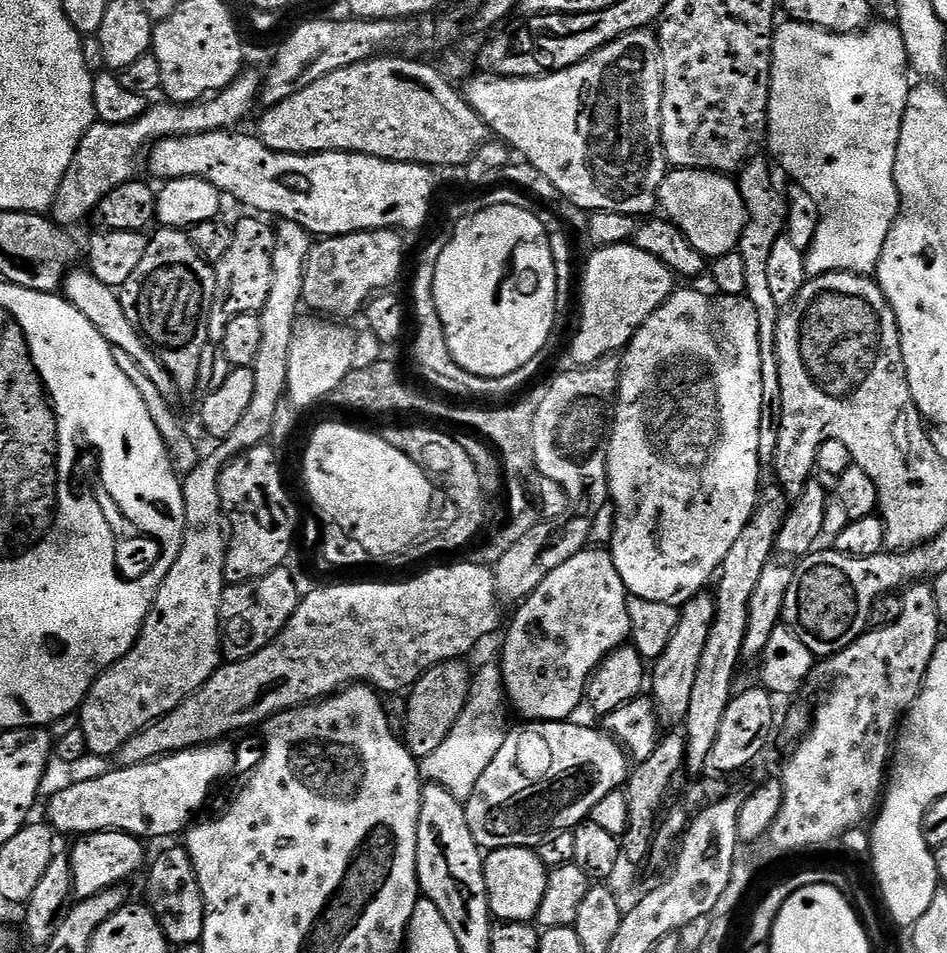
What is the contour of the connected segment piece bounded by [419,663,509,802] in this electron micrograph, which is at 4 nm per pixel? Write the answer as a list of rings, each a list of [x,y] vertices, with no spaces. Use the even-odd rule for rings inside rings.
[[[482,665],[480,673],[477,671],[473,677],[468,701],[458,722],[454,724],[450,734],[446,734],[442,746],[438,746],[434,754],[419,761],[421,777],[427,783],[442,786],[442,790],[450,790],[454,798],[467,802],[470,794],[474,794],[474,786],[478,786],[478,778],[482,778],[486,766],[494,762],[494,754],[502,750],[502,742],[509,727],[507,711],[509,712],[509,709],[506,707],[506,689],[501,665]]]

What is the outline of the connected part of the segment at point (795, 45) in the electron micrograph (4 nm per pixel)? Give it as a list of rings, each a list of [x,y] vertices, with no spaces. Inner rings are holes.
[[[876,22],[867,30],[848,36],[825,32],[811,24],[782,24],[772,37],[772,85],[766,144],[780,159],[781,170],[818,202],[818,231],[805,253],[808,275],[852,272],[872,276],[900,209],[894,162],[910,91],[910,69],[902,34],[892,22]]]

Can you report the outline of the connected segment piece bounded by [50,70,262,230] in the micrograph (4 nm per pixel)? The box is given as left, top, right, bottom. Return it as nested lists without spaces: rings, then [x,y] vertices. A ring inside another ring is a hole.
[[[241,71],[233,84],[226,86],[221,92],[215,93],[211,98],[197,100],[195,104],[153,103],[141,116],[134,118],[134,122],[126,122],[125,124],[97,122],[93,124],[92,128],[86,130],[86,134],[78,142],[78,150],[74,150],[74,162],[70,162],[70,170],[66,170],[66,174],[62,174],[62,186],[58,186],[56,200],[50,209],[51,219],[65,230],[75,229],[75,224],[82,223],[87,216],[89,219],[95,213],[98,202],[102,202],[102,198],[106,198],[106,194],[110,194],[110,190],[118,190],[118,186],[122,186],[137,175],[136,163],[139,160],[141,163],[146,149],[155,141],[164,140],[168,136],[193,136],[207,132],[223,132],[243,125],[240,123],[251,114],[252,107],[255,106],[256,100],[258,104],[258,97],[262,92],[261,73],[248,71]]]

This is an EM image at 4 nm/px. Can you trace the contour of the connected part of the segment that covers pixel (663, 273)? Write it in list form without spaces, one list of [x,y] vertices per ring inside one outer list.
[[[615,244],[609,248],[597,247],[596,253],[584,268],[584,281],[579,281],[580,329],[572,340],[572,364],[597,364],[606,357],[627,348],[634,334],[658,310],[674,291],[671,270],[658,258],[638,250],[635,244]]]

